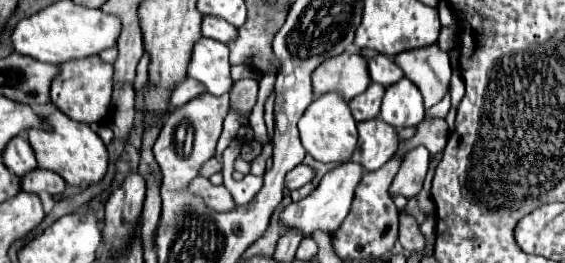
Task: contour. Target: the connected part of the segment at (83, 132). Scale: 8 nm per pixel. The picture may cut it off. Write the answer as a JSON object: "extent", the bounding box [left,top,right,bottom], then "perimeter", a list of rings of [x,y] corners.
{"extent":[27,109,107,185],"perimeter":[[[59,109],[51,115],[43,115],[49,125],[53,125],[53,133],[45,133],[45,129],[29,129],[27,139],[35,151],[37,165],[43,169],[51,169],[59,173],[69,185],[83,185],[83,183],[97,183],[107,173],[107,149],[101,137],[85,123],[77,123]]]}

